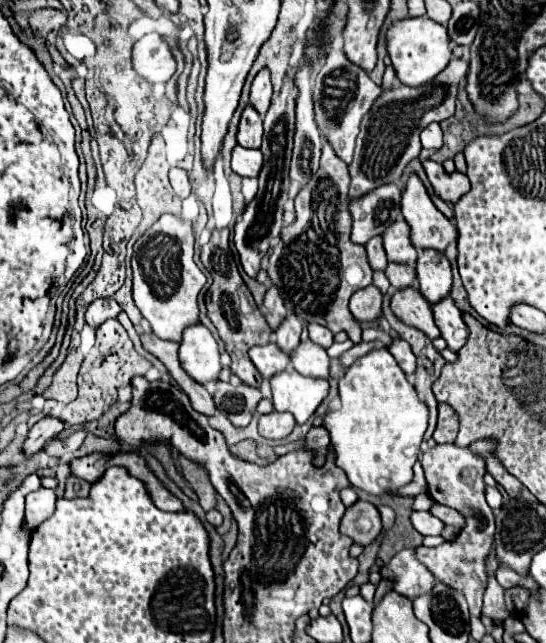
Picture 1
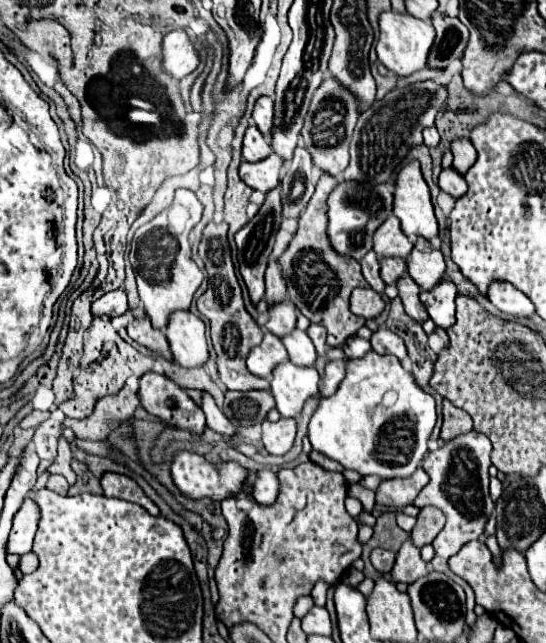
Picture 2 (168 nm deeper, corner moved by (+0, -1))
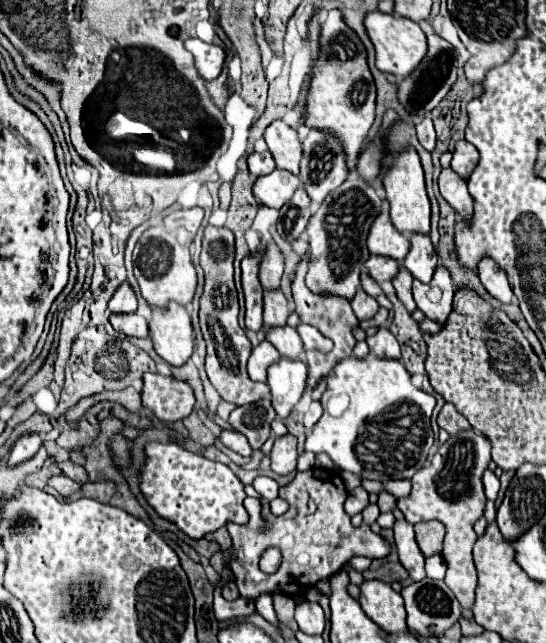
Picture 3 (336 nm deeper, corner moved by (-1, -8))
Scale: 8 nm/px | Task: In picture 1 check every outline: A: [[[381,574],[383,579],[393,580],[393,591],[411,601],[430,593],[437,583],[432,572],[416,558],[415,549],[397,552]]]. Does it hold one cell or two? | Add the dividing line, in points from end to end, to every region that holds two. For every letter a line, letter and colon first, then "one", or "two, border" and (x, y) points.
A: one

